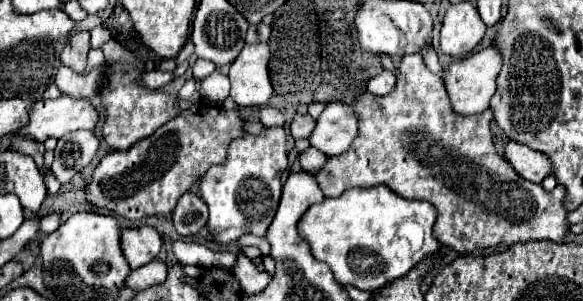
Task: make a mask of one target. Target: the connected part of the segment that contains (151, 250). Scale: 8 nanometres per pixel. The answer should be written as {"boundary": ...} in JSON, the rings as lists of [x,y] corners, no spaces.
{"boundary":[[[140,226],[132,230],[122,230],[122,244],[124,244],[124,256],[134,270],[156,260],[164,240],[156,228]]]}

